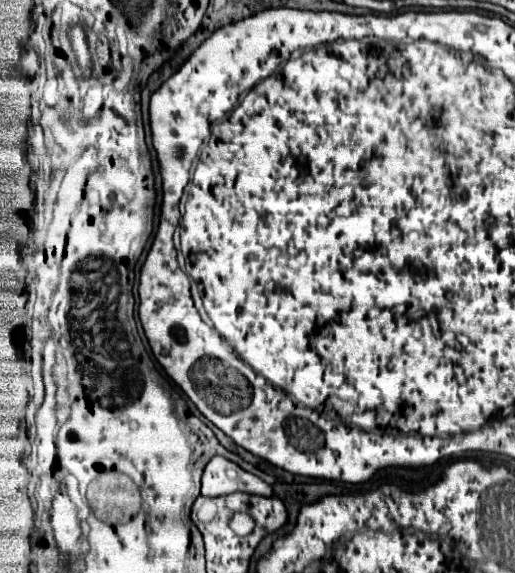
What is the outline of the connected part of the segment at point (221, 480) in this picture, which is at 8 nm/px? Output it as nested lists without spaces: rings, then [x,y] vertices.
[[[212,456],[202,474],[202,494],[224,496],[232,492],[272,496],[272,488],[264,480],[242,470],[238,464],[226,460],[224,456]]]

